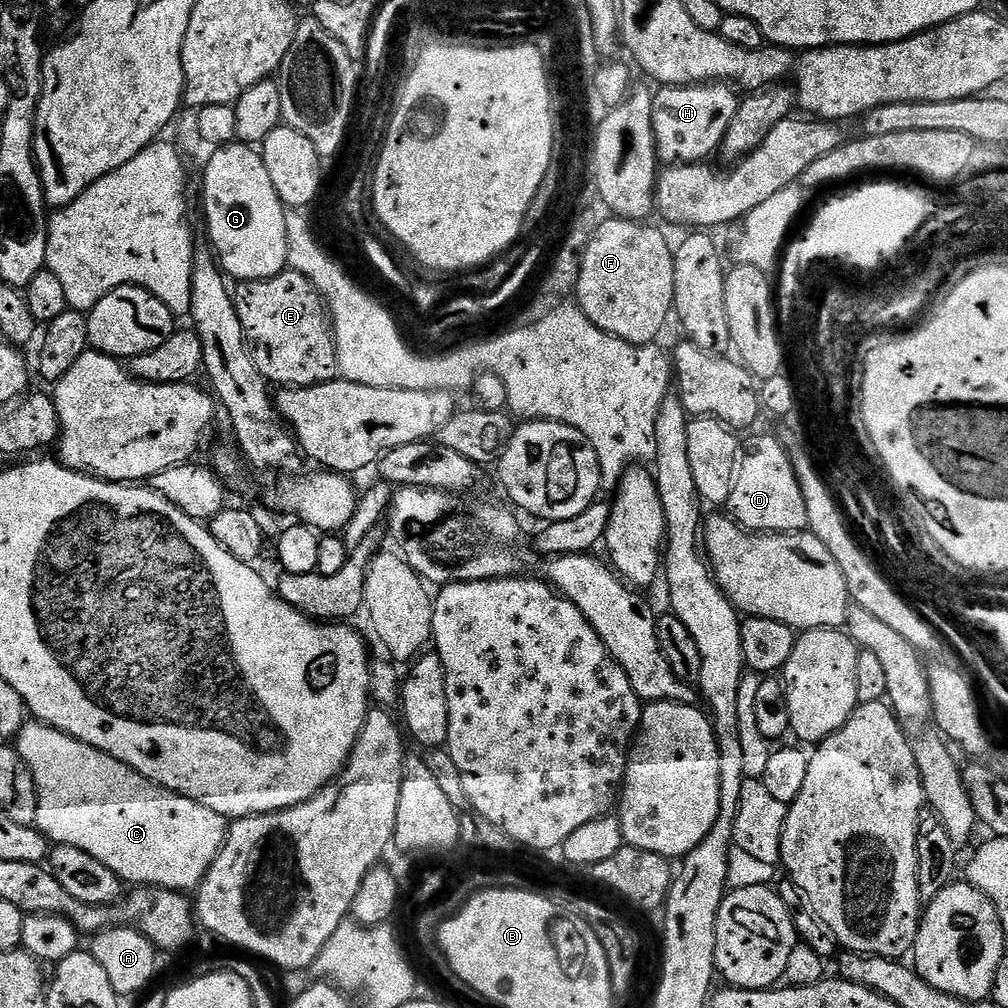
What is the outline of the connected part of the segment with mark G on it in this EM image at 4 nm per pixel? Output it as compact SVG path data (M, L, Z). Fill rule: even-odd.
M233 142L217 147L216 152L208 160L208 165L204 168L204 220L208 223L208 236L214 255L223 271L227 273L233 281L243 282L245 280L269 280L285 271L288 268L288 239L286 238L286 206L278 198L274 190L274 182L270 182L270 174L266 174L266 162L263 155L255 147Z

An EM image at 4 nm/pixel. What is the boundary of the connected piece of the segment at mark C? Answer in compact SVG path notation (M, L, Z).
M28 722L16 736L14 747L26 762L36 783L38 814L35 827L53 845L78 847L91 857L98 858L125 885L191 893L199 889L216 855L224 849L224 840L230 827L225 816L214 814L214 810L196 800L153 784L146 777L139 776L130 765L118 762L118 758L94 746L86 746L86 742L78 742L78 738L70 738L70 734L51 728L49 724Z

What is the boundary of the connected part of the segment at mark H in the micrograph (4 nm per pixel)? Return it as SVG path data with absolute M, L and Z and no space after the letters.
M728 82L657 87L652 97L652 125L657 157L668 166L707 161L708 155L715 153L724 141L734 114L738 114L740 102L737 89Z

